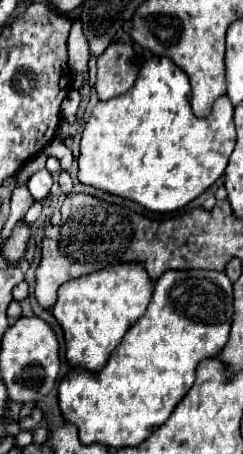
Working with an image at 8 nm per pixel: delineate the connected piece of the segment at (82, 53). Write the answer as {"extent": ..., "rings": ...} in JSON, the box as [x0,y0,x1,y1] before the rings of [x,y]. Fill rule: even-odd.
{"extent":[68,21,90,73],"rings":[[[74,21],[68,37],[68,65],[72,71],[82,73],[82,67],[86,67],[88,59],[90,59],[90,53],[88,53],[86,37],[82,33],[82,23]]]}

